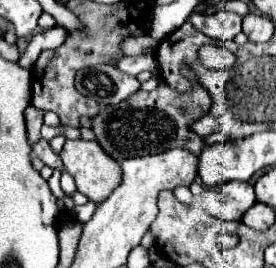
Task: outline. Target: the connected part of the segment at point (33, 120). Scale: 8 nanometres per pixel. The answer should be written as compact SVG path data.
M29 105L29 107L25 109L25 123L27 123L29 141L35 143L37 139L41 139L39 131L41 131L41 125L43 125L43 111L41 111L41 109L35 109L33 105Z

